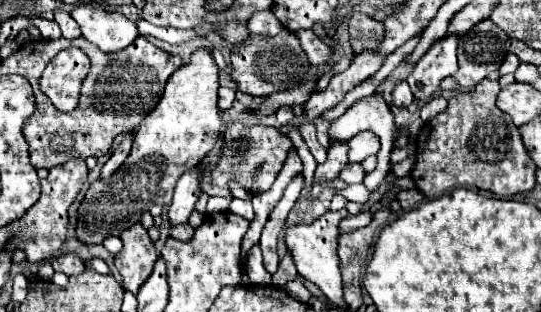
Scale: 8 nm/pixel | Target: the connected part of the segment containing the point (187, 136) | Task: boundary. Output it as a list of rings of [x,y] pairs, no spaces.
[[[205,49],[195,51],[191,61],[169,77],[155,111],[141,121],[125,163],[113,175],[91,181],[77,211],[77,241],[83,245],[101,245],[107,237],[119,237],[121,231],[133,227],[151,205],[161,205],[161,197],[165,203],[171,201],[169,191],[173,191],[179,175],[209,155],[221,135],[223,121],[217,107],[217,87],[219,67]]]

